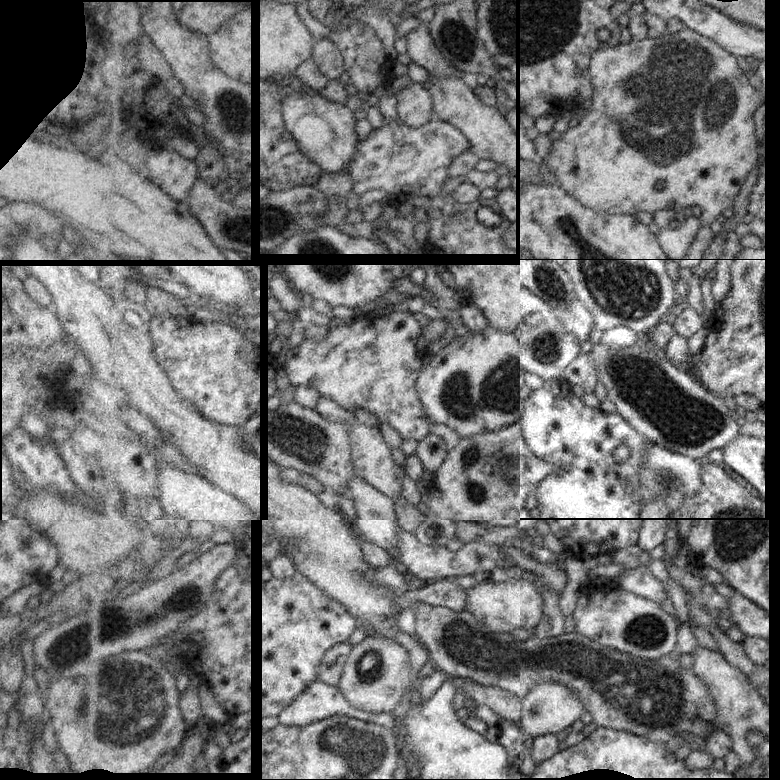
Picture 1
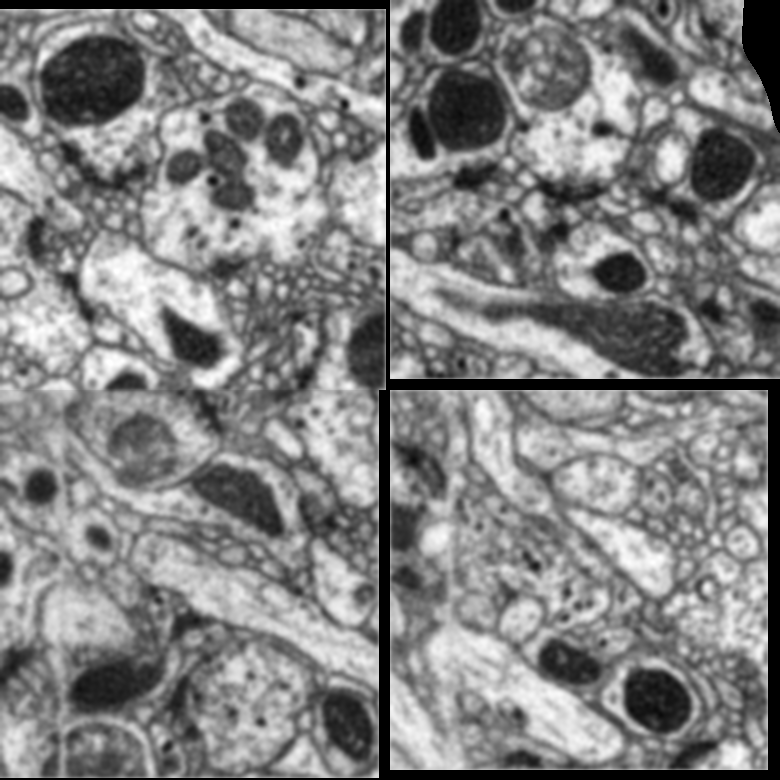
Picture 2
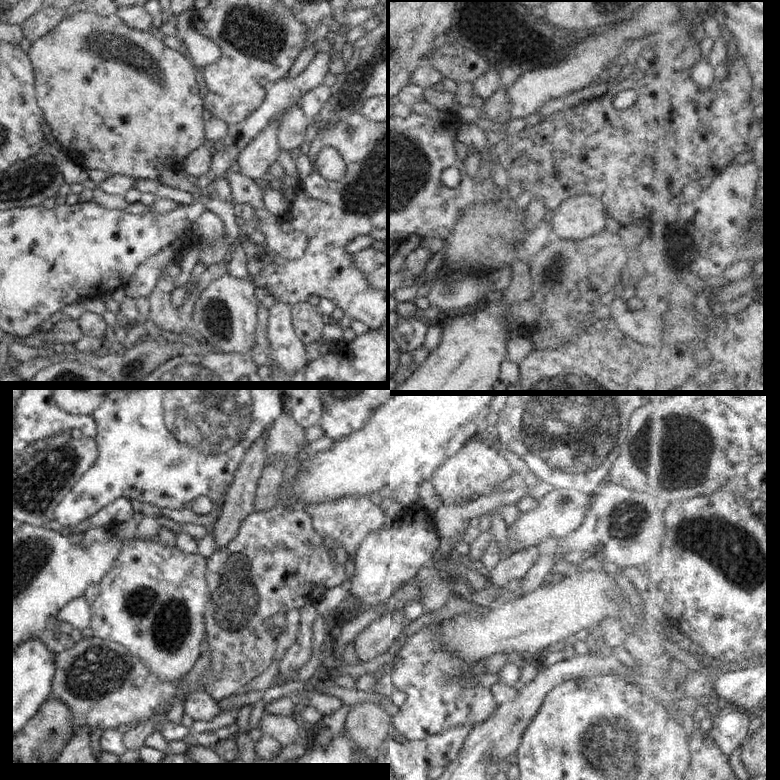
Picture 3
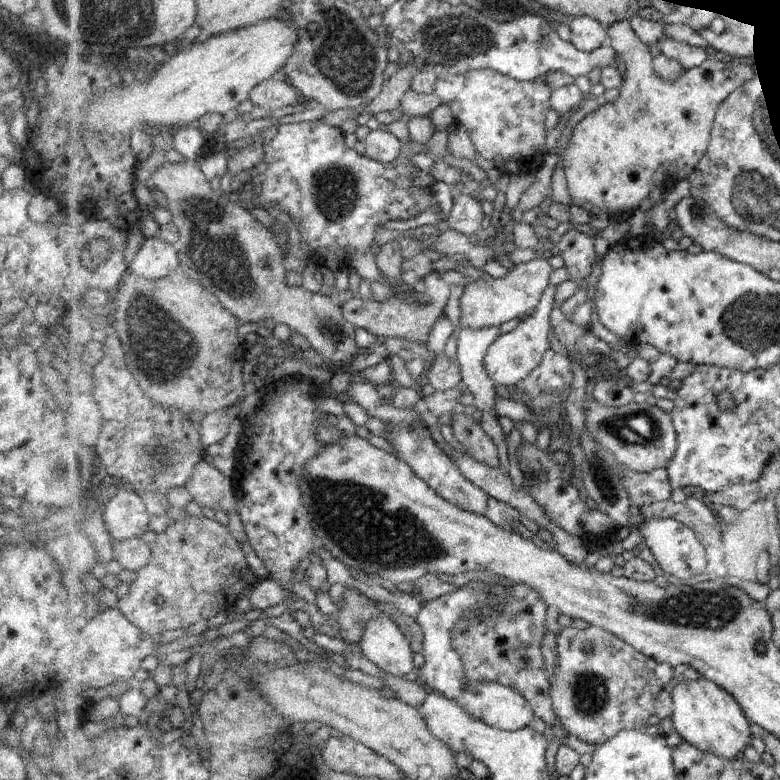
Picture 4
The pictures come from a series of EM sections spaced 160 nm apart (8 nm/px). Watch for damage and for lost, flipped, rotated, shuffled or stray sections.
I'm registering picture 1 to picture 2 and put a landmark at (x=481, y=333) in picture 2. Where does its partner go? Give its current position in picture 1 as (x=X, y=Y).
(x=511, y=681)

